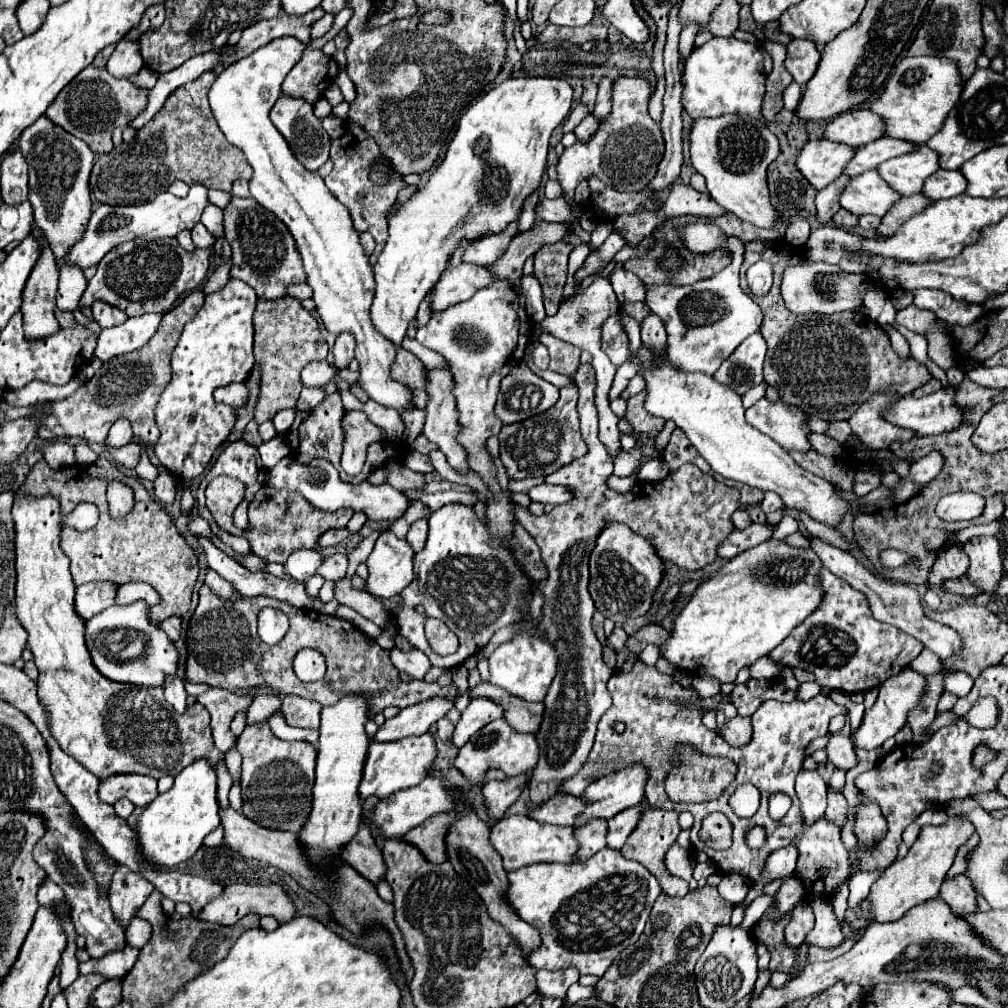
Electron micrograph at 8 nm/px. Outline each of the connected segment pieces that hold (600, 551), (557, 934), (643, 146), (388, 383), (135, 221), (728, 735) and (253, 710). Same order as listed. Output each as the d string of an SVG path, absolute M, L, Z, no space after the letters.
M613 522L607 524L607 528L603 528L601 536L597 538L589 570L589 592L595 602L595 610L615 624L623 624L629 618L639 618L649 612L655 590L663 580L665 566L649 540L645 540L631 528Z
M611 848L599 850L587 862L531 864L519 868L517 872L509 872L507 880L509 884L503 892L503 900L511 904L511 908L517 912L517 916L521 916L521 920L537 928L541 936L541 944L533 952L529 952L529 966L545 968L551 972L573 966L581 974L593 976L603 976L611 962L619 956L619 952L637 942L655 898L661 894L659 882L645 866L623 858L619 850Z
M617 78L613 84L613 110L601 122L599 132L587 142L575 142L573 146L565 148L559 156L557 172L559 182L563 186L565 198L573 200L575 186L595 174L607 186L613 186L621 192L635 192L643 190L649 180L653 180L661 156L665 152L665 142L661 136L661 128L651 116L647 114L647 104L651 96L649 80L645 78Z
M291 36L275 38L247 58L219 74L209 90L211 110L225 138L243 150L253 168L249 180L251 196L273 212L295 238L303 260L307 284L313 290L317 322L333 334L351 332L355 336L355 358L359 360L359 386L379 404L403 412L411 404L411 388L395 382L389 374L395 360L395 346L385 340L369 318L375 280L369 256L363 252L359 234L353 228L349 210L329 192L323 178L297 164L285 138L269 120L269 110L281 96L281 82L287 72L301 60L305 44Z
M193 184L187 198L177 198L169 192L161 192L155 200L137 204L137 206L99 206L85 230L85 236L81 242L77 242L71 252L65 256L67 264L77 264L79 268L97 266L99 260L115 246L127 242L127 240L155 240L155 238L175 238L181 230L191 230L199 218L203 208L207 206L207 188L203 184Z
M737 716L733 720L727 720L723 728L717 728L717 732L731 744L731 746L743 746L751 740L753 734L753 726L751 726L751 718L743 718Z
M273 695L256 696L247 711L247 725L264 722L281 707L281 698Z

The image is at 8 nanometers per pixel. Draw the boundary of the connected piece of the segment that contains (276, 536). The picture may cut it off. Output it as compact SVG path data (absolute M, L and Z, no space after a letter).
M262 486L251 502L253 530L241 530L241 536L249 540L251 552L255 556L263 558L265 562L283 564L301 546L317 546L317 540L323 532L331 528L345 528L353 514L355 514L353 508L325 512L311 506L303 496L297 496L297 494L291 496L284 489L276 490L269 486Z

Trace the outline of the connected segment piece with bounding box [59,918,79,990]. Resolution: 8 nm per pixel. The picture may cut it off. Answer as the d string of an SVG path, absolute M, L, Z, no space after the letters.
M71 918L65 920L65 932L67 932L67 938L69 938L69 944L63 952L63 960L61 960L61 974L59 974L59 986L61 990L65 990L77 976L79 976L79 962L75 958L75 952L77 952L77 946L75 946L75 928L71 924Z

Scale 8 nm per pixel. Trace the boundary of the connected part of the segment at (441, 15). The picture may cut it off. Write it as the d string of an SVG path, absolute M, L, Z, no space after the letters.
M437 8L437 10L429 10L429 12L425 12L423 16L421 16L421 22L425 22L425 24L439 24L439 22L447 22L447 18L451 18L451 16L447 16L449 12L447 10L441 10L441 8Z

